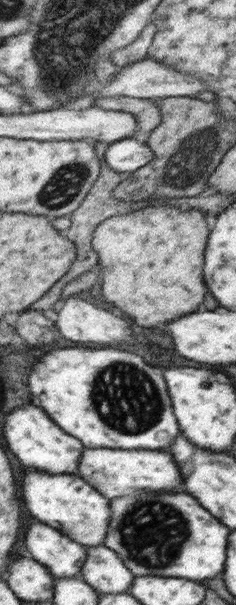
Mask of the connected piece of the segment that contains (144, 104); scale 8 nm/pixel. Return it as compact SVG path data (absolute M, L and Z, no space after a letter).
M125 96L106 97L95 99L94 106L103 110L116 110L134 115L138 123L136 127L137 133L150 133L162 120L161 110L157 108L157 103L154 102L154 99L137 99Z

